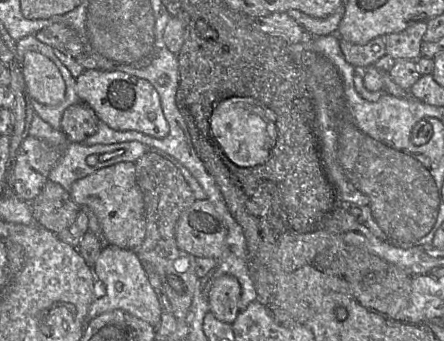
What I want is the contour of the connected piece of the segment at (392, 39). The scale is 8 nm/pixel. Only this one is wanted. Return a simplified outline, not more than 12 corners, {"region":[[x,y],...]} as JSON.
{"region":[[427,22],[384,37],[394,60],[421,57]]}

